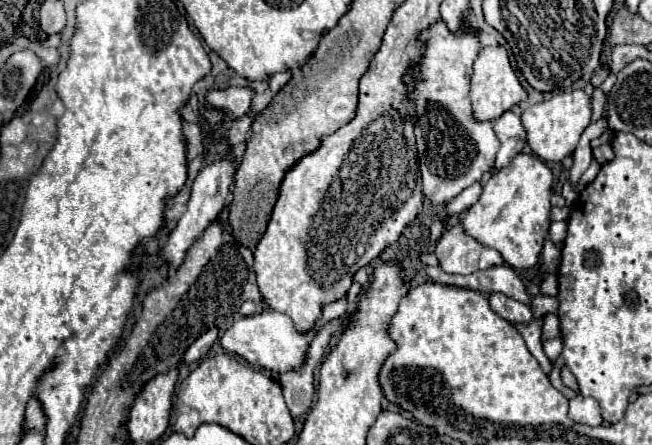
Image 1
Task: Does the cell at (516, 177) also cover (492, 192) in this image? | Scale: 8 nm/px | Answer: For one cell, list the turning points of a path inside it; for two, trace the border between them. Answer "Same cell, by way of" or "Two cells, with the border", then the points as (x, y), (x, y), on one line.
Same cell, by way of (507, 192)

